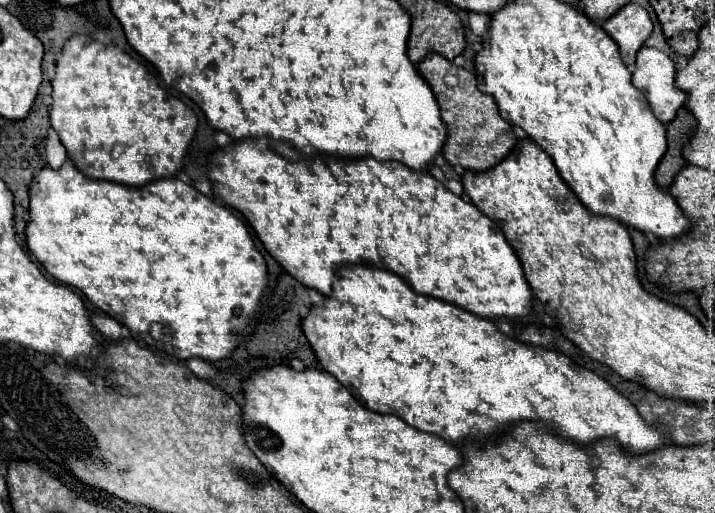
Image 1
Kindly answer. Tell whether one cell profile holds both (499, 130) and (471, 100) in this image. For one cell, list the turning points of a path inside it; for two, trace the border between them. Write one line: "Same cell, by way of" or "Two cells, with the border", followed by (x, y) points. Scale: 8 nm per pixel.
Same cell, by way of (488, 114)

